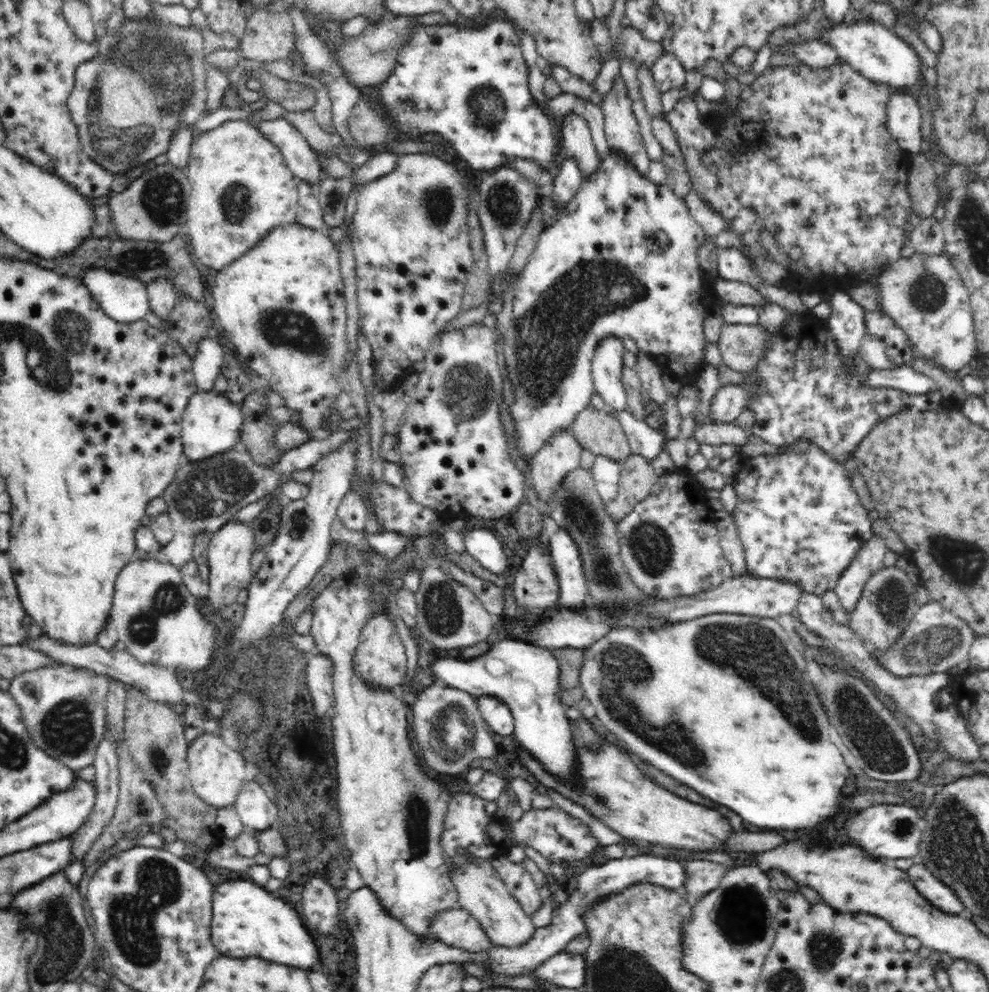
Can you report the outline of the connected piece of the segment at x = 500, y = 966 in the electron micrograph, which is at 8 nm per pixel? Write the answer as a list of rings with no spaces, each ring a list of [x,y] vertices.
[[[635,854],[627,855],[618,860],[602,860],[601,865],[589,867],[575,877],[572,881],[575,887],[569,890],[568,900],[553,912],[552,922],[548,926],[537,928],[533,937],[522,946],[510,948],[492,946],[489,949],[489,959],[482,967],[489,972],[497,972],[503,976],[530,975],[536,966],[540,966],[542,962],[546,962],[554,954],[564,951],[564,948],[576,936],[586,932],[582,914],[598,900],[620,894],[622,890],[626,890],[628,886],[632,886],[636,882],[649,882],[666,889],[681,891],[685,883],[684,879],[684,865],[680,860],[674,861],[666,857]]]

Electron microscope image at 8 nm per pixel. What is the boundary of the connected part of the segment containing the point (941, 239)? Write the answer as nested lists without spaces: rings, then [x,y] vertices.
[[[933,216],[922,218],[919,224],[914,227],[907,241],[907,253],[934,254],[945,253],[945,233],[941,221]]]

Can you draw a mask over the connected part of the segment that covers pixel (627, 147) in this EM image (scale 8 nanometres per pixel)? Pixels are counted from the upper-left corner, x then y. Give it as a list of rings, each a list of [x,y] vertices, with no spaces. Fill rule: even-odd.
[[[621,73],[613,80],[611,90],[601,100],[600,109],[604,113],[604,133],[610,151],[623,154],[642,177],[647,177],[651,161]]]

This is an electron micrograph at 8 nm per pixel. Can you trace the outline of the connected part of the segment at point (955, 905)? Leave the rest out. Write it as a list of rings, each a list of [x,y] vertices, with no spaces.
[[[914,862],[907,870],[909,879],[914,883],[916,890],[930,903],[944,910],[948,914],[965,914],[965,906],[957,894],[938,882],[923,864]]]

